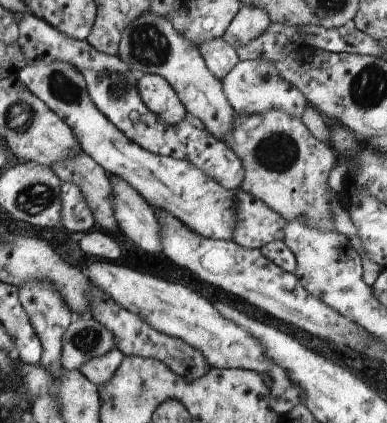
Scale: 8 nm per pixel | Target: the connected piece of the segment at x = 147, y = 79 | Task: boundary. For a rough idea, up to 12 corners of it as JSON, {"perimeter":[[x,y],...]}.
{"perimeter":[[141,74],[140,99],[164,123],[188,114],[171,84]]}

